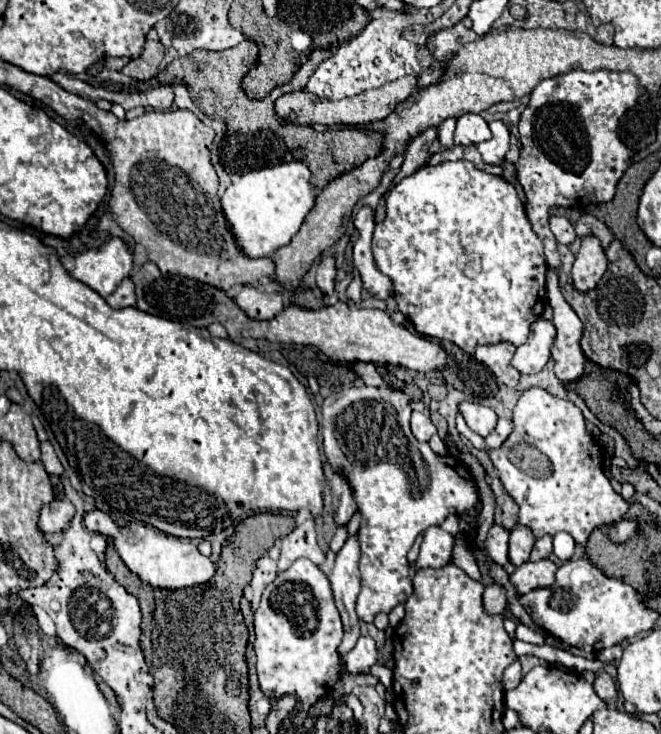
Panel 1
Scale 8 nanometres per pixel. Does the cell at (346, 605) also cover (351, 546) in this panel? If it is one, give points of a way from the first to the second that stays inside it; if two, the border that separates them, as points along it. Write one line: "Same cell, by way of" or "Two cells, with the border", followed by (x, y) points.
Same cell, by way of (340, 574)

